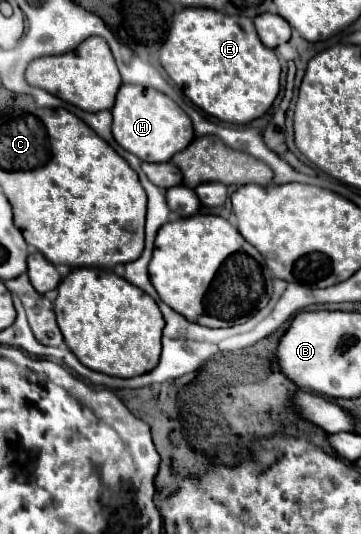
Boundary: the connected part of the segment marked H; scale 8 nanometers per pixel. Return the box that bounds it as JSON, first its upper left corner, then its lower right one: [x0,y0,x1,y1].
[112,84,194,162]

